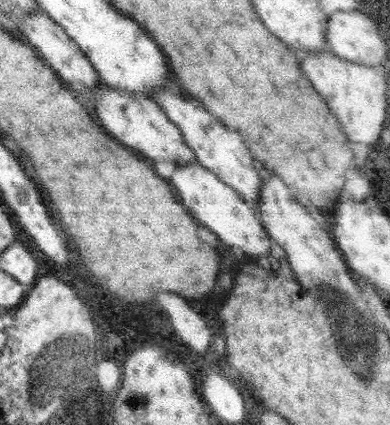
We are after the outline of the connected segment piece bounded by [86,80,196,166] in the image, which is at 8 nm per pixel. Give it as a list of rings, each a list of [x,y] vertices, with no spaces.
[[[101,80],[101,84],[99,85],[101,85],[101,88],[95,90],[91,97],[86,97],[86,100],[91,100],[94,103],[95,115],[101,119],[101,123],[105,124],[106,130],[109,131],[110,134],[113,134],[117,140],[121,140],[123,144],[131,146],[134,150],[139,150],[139,152],[145,154],[145,157],[149,158],[151,162],[171,162],[175,166],[196,162],[196,154],[185,144],[184,132],[173,123],[167,116],[167,113],[165,113],[164,108],[161,107],[157,101],[145,97],[143,94],[139,96],[139,94],[129,94],[129,92],[115,89],[112,85],[103,82],[103,80]]]

